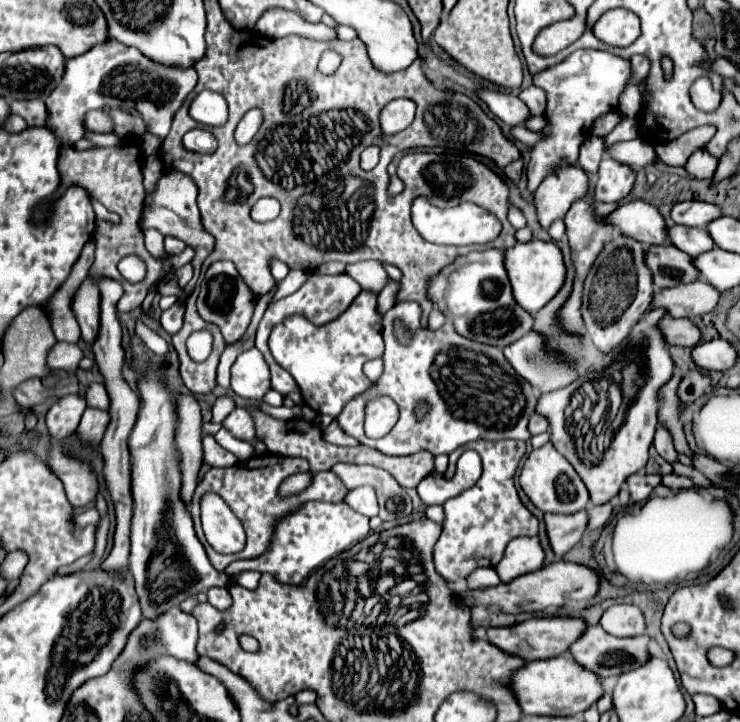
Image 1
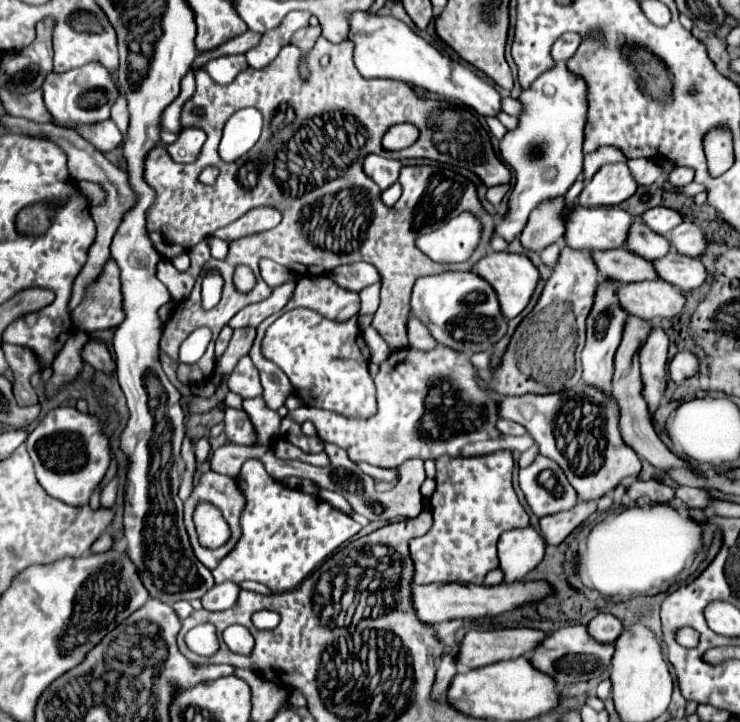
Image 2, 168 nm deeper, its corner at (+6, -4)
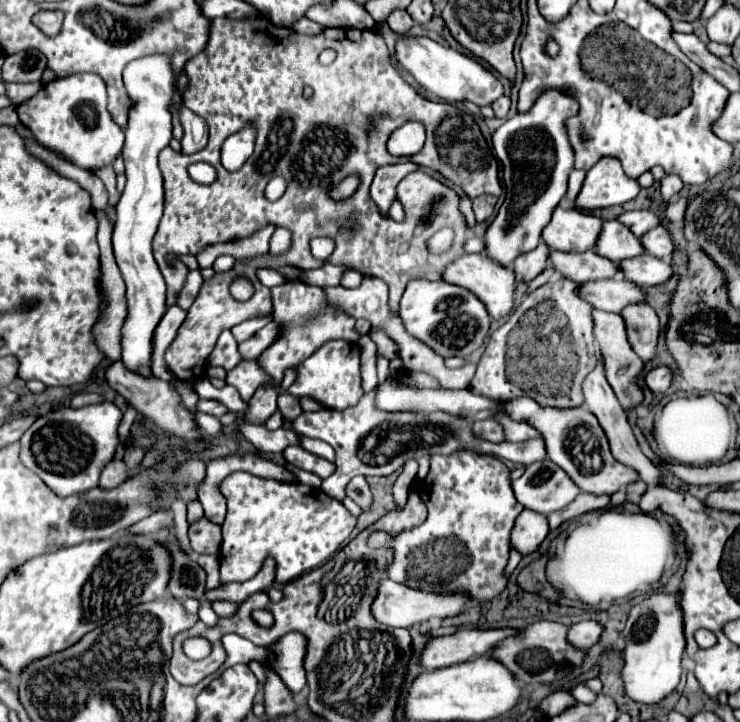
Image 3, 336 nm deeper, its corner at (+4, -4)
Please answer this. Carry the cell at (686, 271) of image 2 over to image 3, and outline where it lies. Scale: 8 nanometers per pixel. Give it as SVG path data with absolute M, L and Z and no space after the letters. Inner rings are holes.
M648 254L634 256L630 260L622 260L622 262L616 262L616 264L622 268L622 276L626 280L630 280L630 282L642 286L642 288L662 284L672 276L670 264L666 264L666 262L662 262L654 256L648 256Z

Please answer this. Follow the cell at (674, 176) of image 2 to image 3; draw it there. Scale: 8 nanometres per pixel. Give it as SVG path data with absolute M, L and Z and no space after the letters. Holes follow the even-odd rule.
M666 176L660 184L662 184L662 186L660 186L660 192L662 192L664 202L668 202L674 194L678 194L678 192L682 190L682 186L684 186L678 176Z

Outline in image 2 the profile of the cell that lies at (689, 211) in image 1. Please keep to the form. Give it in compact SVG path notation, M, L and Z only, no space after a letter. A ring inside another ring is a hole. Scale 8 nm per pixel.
M656 206L656 208L650 208L644 214L644 222L654 232L660 232L662 236L666 236L676 224L684 222L684 216L678 210L672 210L672 208L666 208L666 206Z

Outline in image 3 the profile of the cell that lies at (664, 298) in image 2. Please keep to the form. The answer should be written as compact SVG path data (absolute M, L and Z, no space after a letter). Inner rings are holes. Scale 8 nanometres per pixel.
M620 276L610 280L590 280L586 284L580 284L578 294L592 308L606 312L620 312L628 304L644 302L644 290Z

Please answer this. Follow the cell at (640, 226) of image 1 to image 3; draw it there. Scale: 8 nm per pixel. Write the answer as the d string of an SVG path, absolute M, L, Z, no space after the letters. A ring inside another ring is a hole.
M556 208L550 224L542 232L542 242L550 250L564 252L586 252L594 250L602 228L602 220L584 214L576 208Z

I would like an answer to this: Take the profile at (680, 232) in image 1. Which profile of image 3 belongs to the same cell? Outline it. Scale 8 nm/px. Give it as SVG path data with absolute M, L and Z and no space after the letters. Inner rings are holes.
M606 220L602 224L602 232L598 236L596 252L600 256L606 256L608 260L620 262L624 258L632 258L644 252L640 240L620 222Z

